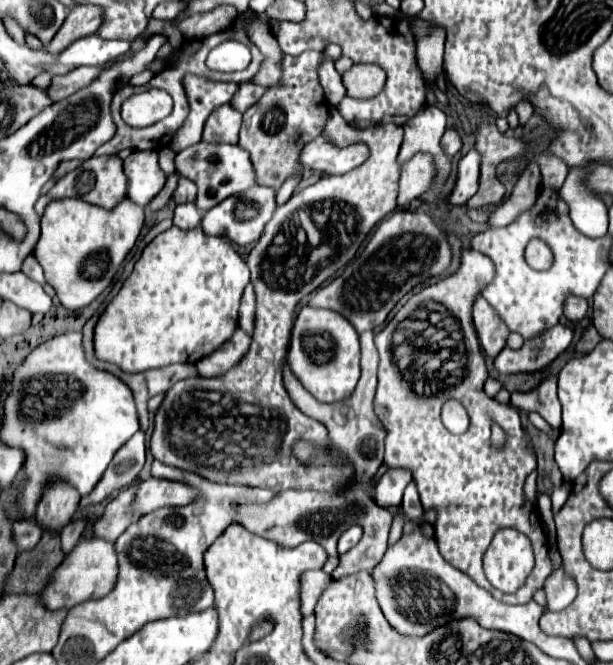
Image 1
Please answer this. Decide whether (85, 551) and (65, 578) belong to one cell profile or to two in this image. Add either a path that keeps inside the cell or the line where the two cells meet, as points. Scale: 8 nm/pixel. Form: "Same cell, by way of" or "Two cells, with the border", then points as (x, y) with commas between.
Same cell, by way of (79, 565)

